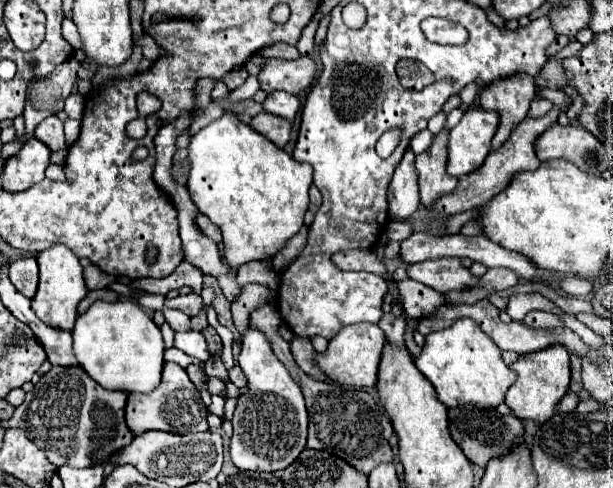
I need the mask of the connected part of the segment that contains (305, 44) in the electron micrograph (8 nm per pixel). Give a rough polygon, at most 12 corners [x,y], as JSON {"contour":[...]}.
{"contour":[[311,20],[303,30],[297,50],[311,56],[318,21]]}

